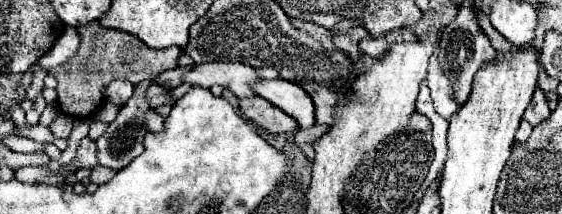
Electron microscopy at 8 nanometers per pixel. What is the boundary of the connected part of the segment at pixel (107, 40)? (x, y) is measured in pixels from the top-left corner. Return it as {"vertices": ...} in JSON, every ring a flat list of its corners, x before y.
{"vertices":[[91,22,87,26,77,28,81,46,73,58,69,58,63,66,49,70,51,76,57,78,57,102,61,110,75,118,91,116,101,104,103,88,113,80,129,80,131,84,139,84,143,80,153,80,161,72,169,68,177,68,177,60,181,56,181,48,167,48,167,50,151,50,133,34,105,28,99,22]]}

